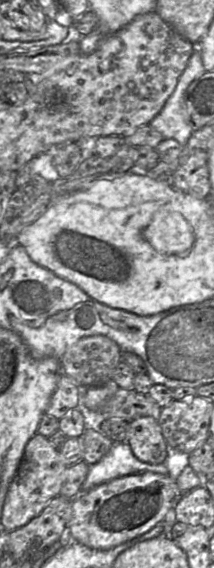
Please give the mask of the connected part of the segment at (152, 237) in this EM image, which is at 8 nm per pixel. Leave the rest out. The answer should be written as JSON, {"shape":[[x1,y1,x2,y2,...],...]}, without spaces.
{"shape":[[158,210,142,230,142,237,157,252,180,254,191,249,195,235,191,225,177,211]]}

